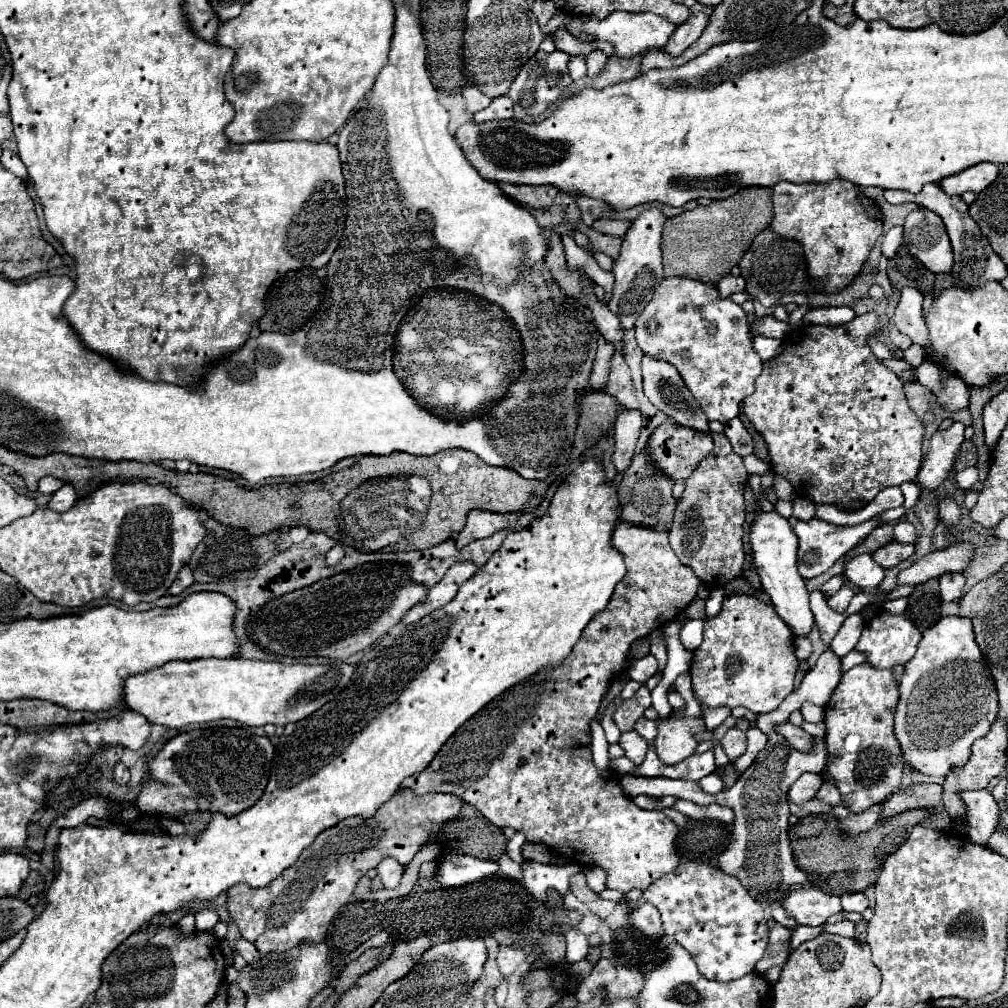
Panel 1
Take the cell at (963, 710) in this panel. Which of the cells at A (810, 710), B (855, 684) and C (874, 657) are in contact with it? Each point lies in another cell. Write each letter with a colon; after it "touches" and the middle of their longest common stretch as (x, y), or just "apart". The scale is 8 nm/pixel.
A: apart
B: touches (893, 723)
C: touches (915, 651)

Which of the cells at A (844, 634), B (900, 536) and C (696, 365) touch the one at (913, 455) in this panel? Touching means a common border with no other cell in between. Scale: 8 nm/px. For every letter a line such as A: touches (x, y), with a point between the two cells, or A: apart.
A: apart
B: apart
C: touches (755, 386)

